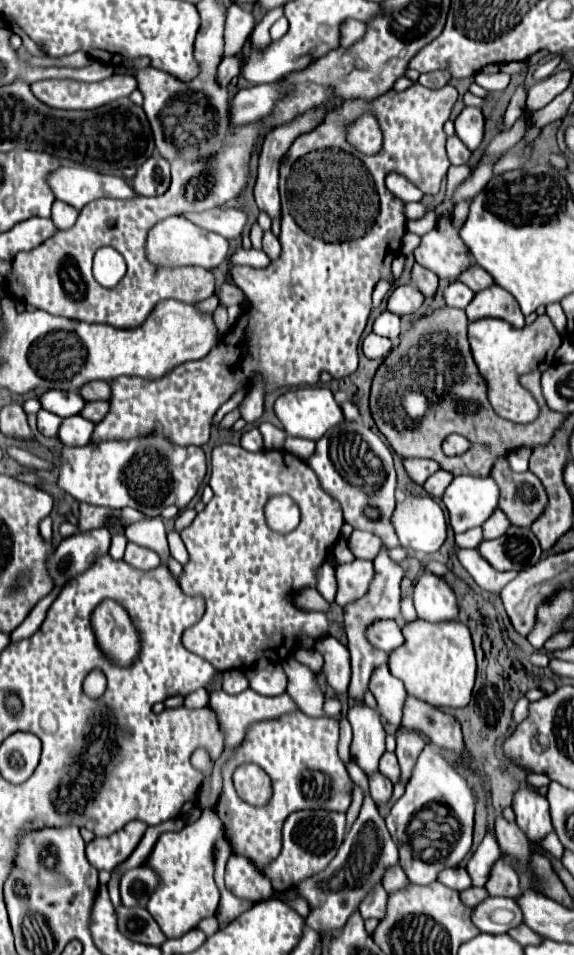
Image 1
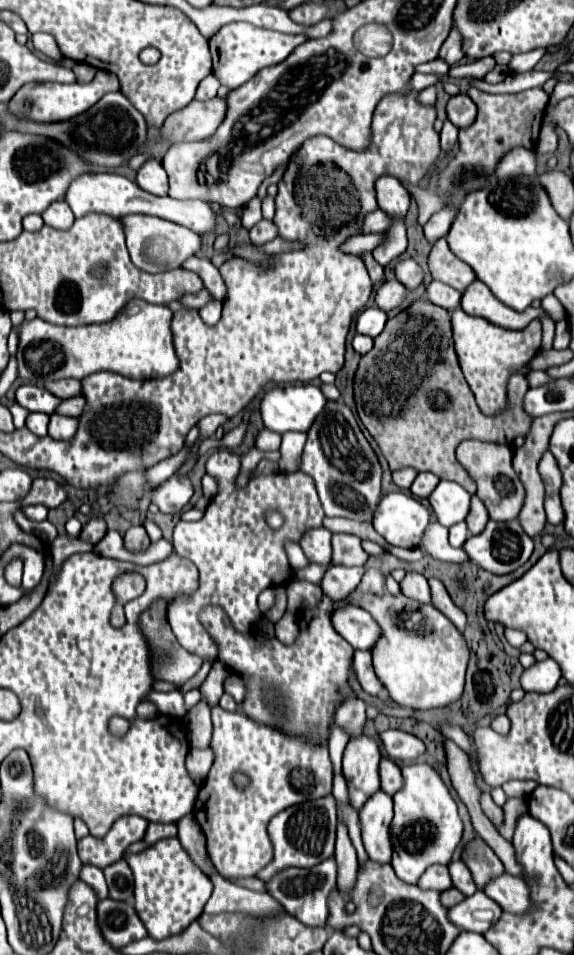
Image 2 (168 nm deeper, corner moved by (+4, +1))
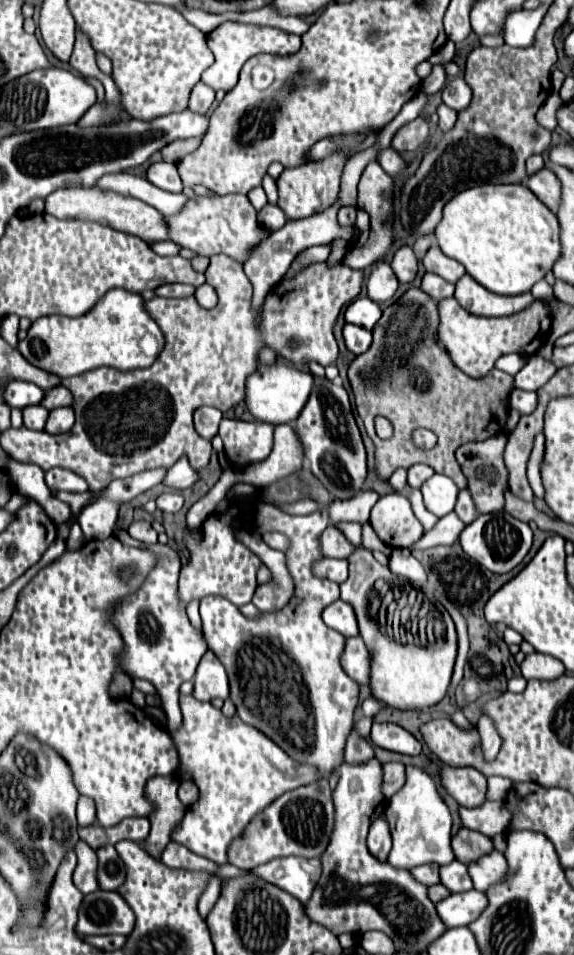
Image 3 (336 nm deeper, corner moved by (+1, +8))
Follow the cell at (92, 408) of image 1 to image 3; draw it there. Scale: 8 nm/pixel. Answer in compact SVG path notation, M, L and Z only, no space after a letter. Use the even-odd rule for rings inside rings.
M55 386L53 390L49 390L41 402L47 410L55 410L59 406L71 406L73 404L73 396L71 390L67 390L65 386Z

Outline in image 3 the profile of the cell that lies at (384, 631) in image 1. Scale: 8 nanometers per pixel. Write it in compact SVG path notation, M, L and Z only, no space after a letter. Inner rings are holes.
M337 600L337 602L329 604L323 610L323 622L329 628L341 632L347 638L359 636L359 628L357 628L357 620L355 620L355 610L351 608L351 604L347 604L343 600Z

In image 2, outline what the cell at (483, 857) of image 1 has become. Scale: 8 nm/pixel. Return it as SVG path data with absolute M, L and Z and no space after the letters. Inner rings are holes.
M452 861L448 865L448 871L450 871L450 877L452 877L452 885L460 893L464 893L466 897L470 897L470 895L474 895L478 891L476 883L472 883L472 875L470 875L468 867L462 861Z

